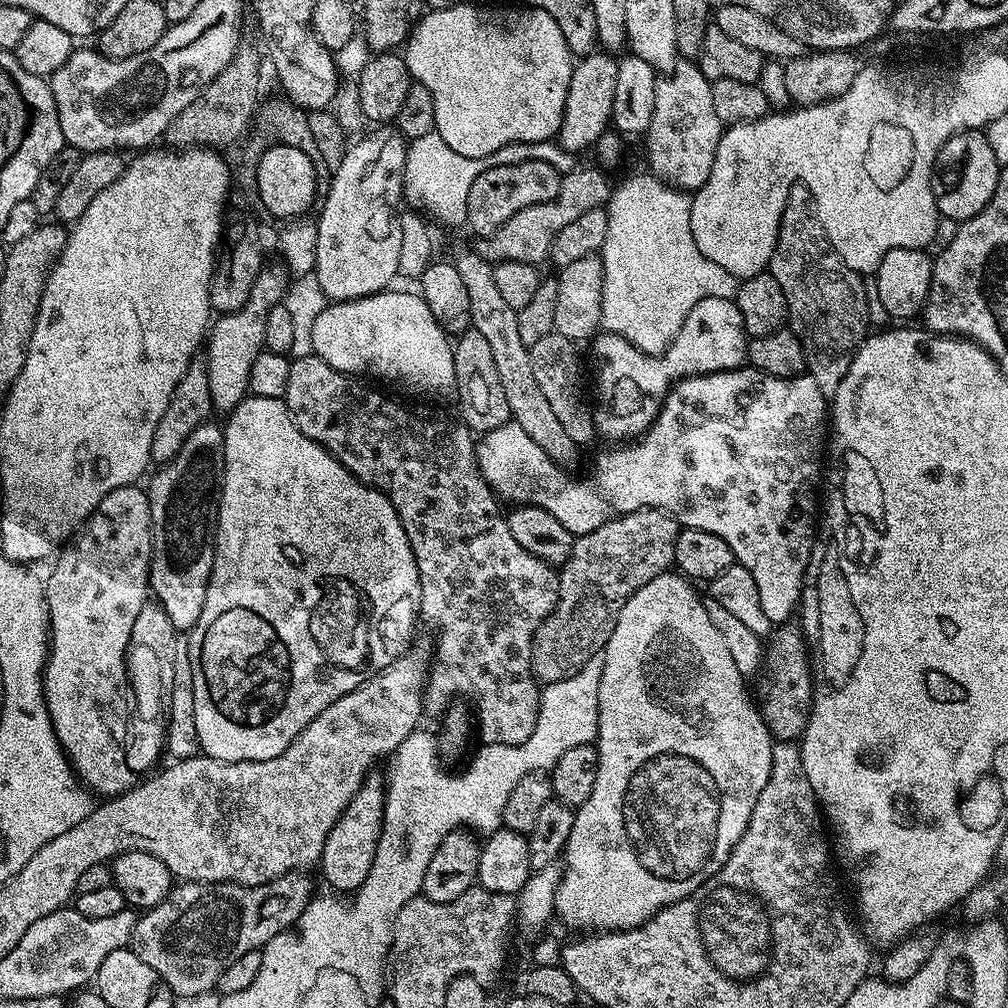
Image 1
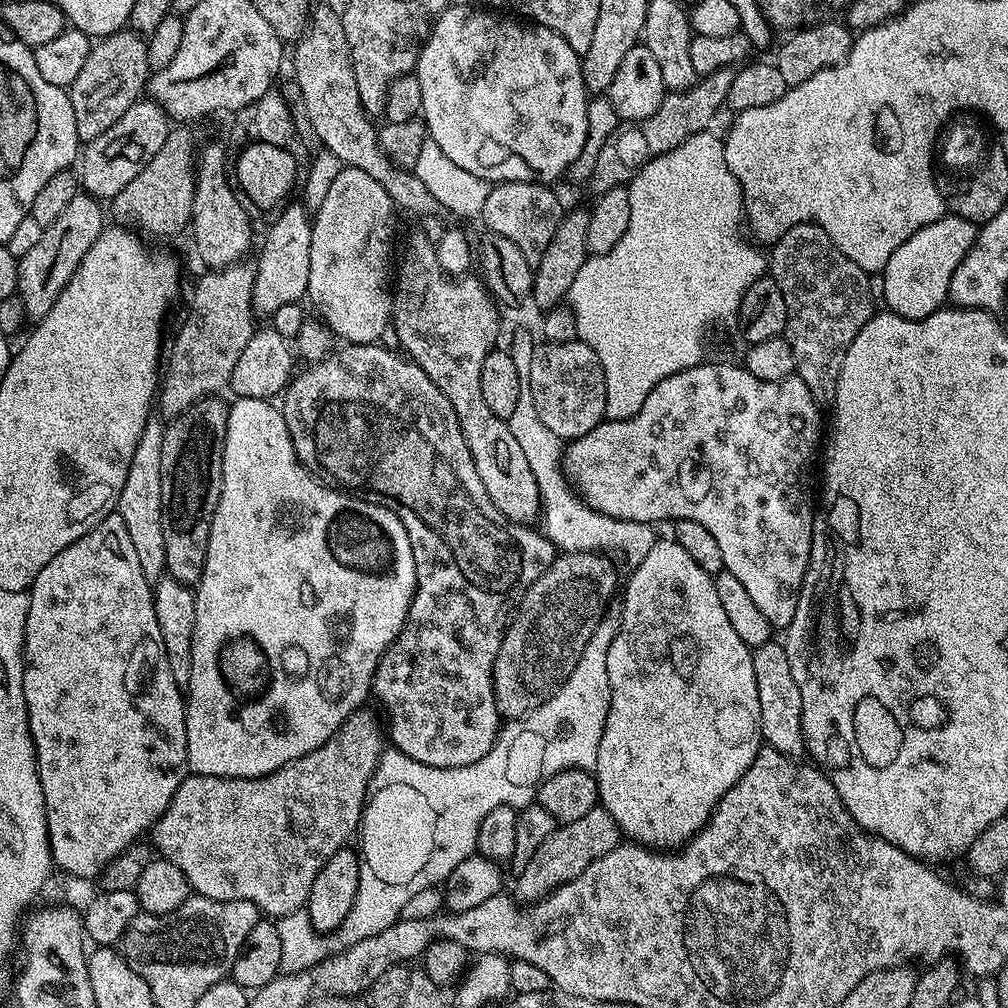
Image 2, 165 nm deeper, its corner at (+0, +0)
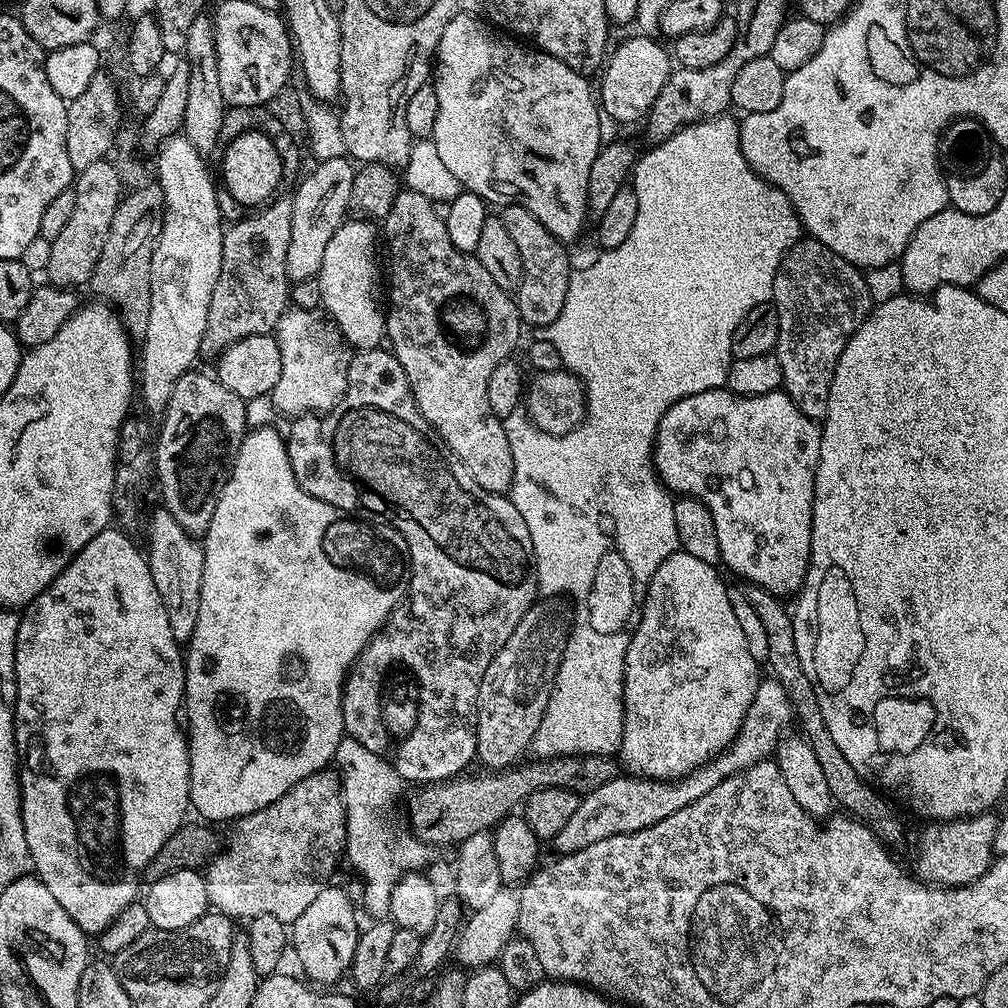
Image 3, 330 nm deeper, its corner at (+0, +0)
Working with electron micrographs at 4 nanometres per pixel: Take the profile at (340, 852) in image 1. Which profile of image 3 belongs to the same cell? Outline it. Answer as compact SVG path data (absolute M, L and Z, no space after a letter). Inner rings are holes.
M325 886L318 898L314 898L290 925L291 951L296 951L296 960L305 972L303 975L316 986L332 984L343 976L345 979L362 931L361 925L356 925L356 908L351 898L342 889L332 887Z

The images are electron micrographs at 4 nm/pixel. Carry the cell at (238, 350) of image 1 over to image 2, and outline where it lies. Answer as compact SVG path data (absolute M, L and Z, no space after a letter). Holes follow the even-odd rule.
M299 203L291 204L283 209L285 212L273 222L272 229L265 234L264 245L260 248L260 260L255 261L252 307L259 315L261 312L264 318L270 318L274 310L278 310L278 306L300 304L308 294L313 217Z

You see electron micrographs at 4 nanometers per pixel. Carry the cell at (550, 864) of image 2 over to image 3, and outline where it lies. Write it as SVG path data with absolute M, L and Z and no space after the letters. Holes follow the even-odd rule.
M773 678L761 679L748 713L728 747L676 780L649 780L631 774L617 774L610 782L602 782L602 786L583 793L578 810L574 810L570 822L558 830L554 841L555 851L560 854L577 852L586 846L594 846L594 842L602 842L602 838L646 830L662 822L662 818L678 814L678 810L690 806L690 802L698 802L702 794L710 794L718 782L769 759L785 735L784 724L791 725L793 720L791 702L779 682Z

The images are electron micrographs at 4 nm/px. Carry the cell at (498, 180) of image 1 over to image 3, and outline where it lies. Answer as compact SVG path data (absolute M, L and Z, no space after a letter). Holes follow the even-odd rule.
M506 204L499 209L498 215L502 226L510 233L514 246L518 246L518 254L522 254L524 273L520 286L514 293L516 308L520 311L520 319L525 325L541 324L547 326L555 322L568 289L568 256L564 253L565 245L556 240L530 210L521 204Z

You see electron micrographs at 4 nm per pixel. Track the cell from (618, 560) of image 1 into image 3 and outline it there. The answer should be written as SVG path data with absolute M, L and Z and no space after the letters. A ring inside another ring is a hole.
M544 602L533 603L532 607L526 610L526 614L518 622L518 626L514 626L512 628L512 632L506 638L506 642L496 651L496 657L494 657L493 660L490 662L490 666L486 666L486 670L482 674L482 682L480 683L478 698L476 699L474 727L476 730L476 755L478 757L479 763L484 763L485 766L488 767L485 769L488 770L496 770L499 769L501 766L508 766L511 765L513 762L519 761L521 759L521 757L519 758L519 756L523 754L524 750L526 752L529 749L532 739L534 738L534 734L536 733L536 731L538 730L538 726L542 722L544 712L548 709L548 703L550 702L550 698L552 697L552 685L557 683L558 680L556 676L556 671L558 670L558 666L560 665L560 659L562 658L564 649L569 643L570 636L567 631L564 633L563 618L560 617L554 609L547 608L546 605L540 603Z

